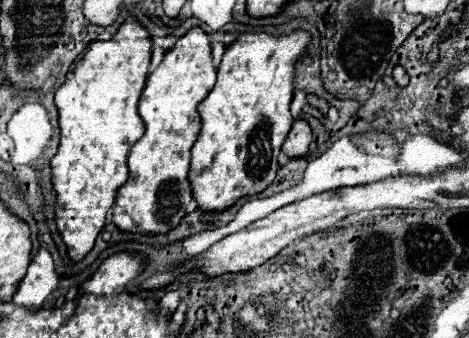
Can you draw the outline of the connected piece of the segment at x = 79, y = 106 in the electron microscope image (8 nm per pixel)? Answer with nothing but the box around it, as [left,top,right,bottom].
[52,17,152,261]

